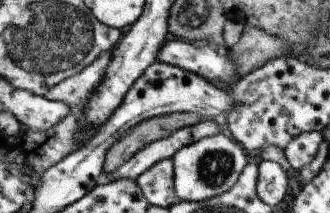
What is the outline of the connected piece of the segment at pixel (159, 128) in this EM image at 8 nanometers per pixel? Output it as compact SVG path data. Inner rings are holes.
M173 112L166 116L155 116L143 120L109 148L103 175L115 172L119 166L123 166L127 160L133 158L137 152L151 142L167 138L177 130L198 124L201 119L200 115L194 113Z

